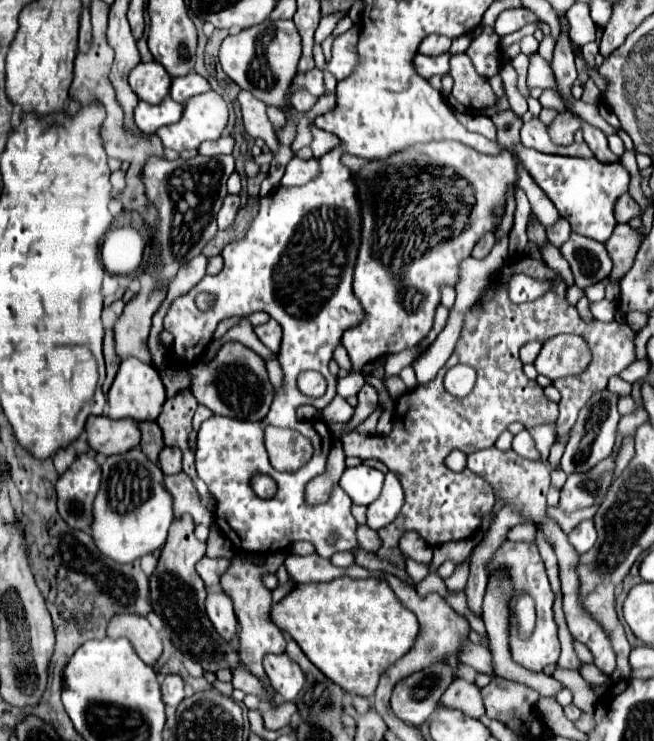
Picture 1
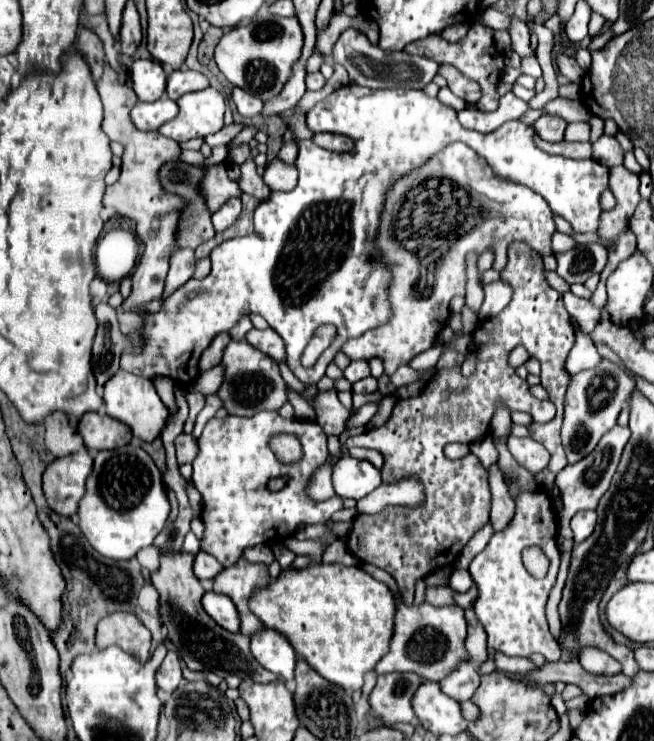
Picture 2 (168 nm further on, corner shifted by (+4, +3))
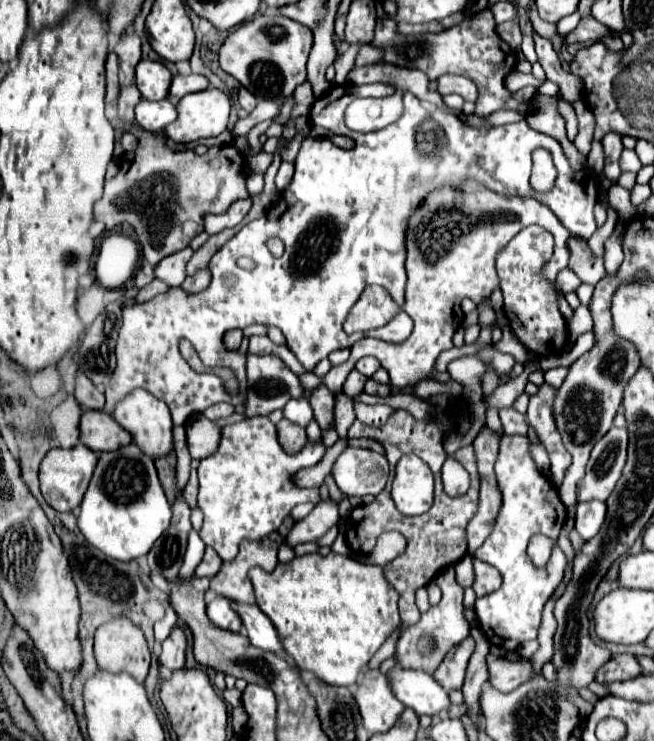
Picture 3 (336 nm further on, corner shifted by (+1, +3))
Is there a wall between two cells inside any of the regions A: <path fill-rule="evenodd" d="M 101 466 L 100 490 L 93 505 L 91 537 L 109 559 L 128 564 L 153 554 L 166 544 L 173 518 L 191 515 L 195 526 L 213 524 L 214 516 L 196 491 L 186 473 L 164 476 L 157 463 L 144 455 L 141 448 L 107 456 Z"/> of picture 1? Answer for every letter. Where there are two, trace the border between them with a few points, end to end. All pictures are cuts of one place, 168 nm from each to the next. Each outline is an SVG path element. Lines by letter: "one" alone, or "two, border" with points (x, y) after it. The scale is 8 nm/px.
A: two, border (165, 476), (163, 483), (171, 496), (172, 513), (175, 517)

